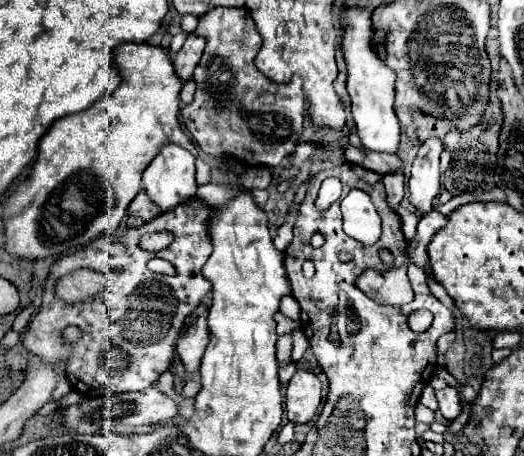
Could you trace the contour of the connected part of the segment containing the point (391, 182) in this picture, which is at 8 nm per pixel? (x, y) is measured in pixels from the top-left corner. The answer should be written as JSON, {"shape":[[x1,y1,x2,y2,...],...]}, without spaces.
{"shape":[[395,169,387,175,383,175,383,185,387,189,387,203,391,209,397,209,403,193,405,193,405,173,401,169]]}

